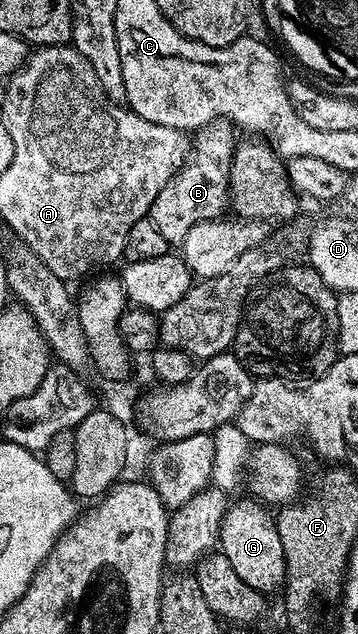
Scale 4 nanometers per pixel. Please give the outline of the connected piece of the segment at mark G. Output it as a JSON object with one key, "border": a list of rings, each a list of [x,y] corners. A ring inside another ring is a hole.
{"border":[[[240,500],[237,504],[236,501],[229,503],[222,518],[218,548],[226,558],[230,558],[230,566],[234,566],[238,578],[242,578],[246,586],[254,586],[254,590],[265,594],[279,593],[286,570],[286,558],[282,554],[282,538],[278,538],[273,513],[263,503],[252,500]]]}

